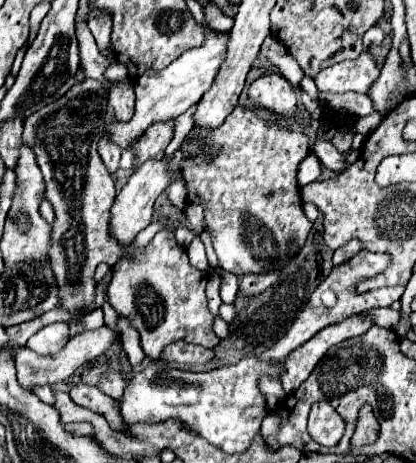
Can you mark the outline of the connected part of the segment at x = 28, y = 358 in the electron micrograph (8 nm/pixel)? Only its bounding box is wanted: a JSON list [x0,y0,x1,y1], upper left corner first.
[16,325,118,391]

